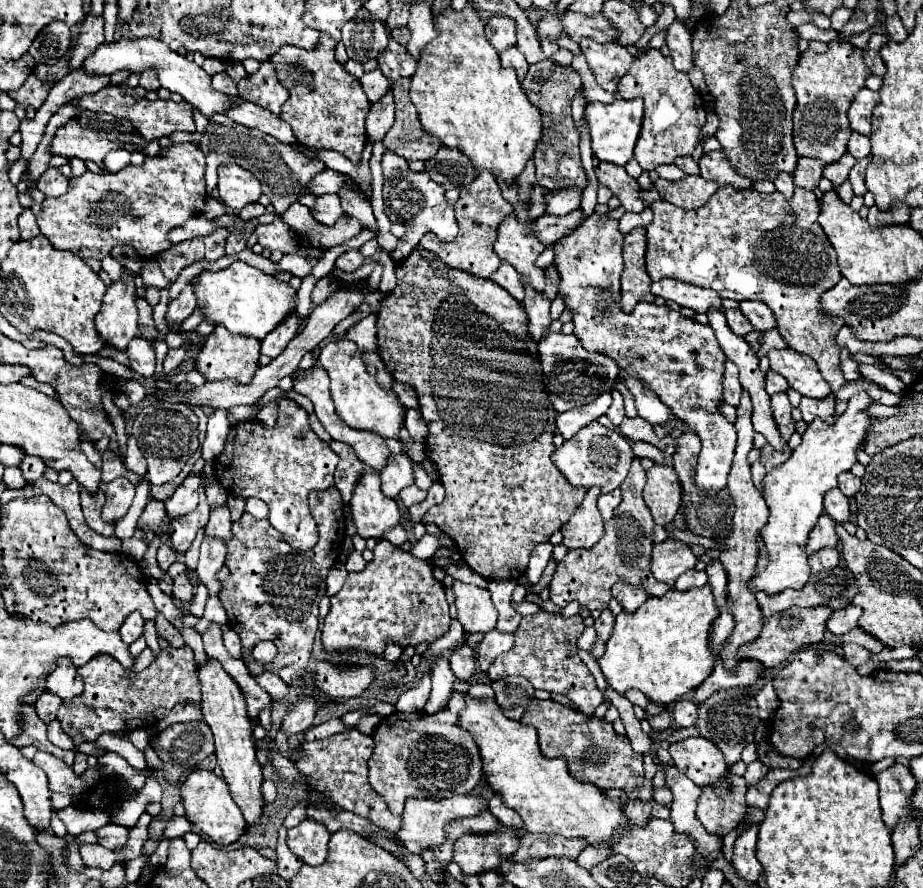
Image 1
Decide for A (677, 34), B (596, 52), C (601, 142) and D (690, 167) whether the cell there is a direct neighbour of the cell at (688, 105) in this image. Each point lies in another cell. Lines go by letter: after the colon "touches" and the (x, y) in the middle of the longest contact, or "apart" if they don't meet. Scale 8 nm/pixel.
A: touches (675, 67)
B: touches (624, 74)
C: touches (641, 121)
D: touches (681, 155)

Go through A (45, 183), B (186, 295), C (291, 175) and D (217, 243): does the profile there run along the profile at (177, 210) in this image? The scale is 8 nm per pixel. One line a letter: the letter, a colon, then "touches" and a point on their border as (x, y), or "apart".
A: touches (62, 194)
B: apart
C: touches (201, 150)
D: apart

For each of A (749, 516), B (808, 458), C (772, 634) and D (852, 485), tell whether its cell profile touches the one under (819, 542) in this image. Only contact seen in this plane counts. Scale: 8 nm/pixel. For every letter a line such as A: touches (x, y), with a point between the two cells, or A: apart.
A: apart
B: touches (810, 532)
C: apart
D: apart

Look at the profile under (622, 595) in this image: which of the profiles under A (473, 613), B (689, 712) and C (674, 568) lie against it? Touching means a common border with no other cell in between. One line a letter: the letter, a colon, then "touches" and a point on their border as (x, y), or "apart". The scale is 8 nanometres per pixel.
A: apart
B: apart
C: apart

